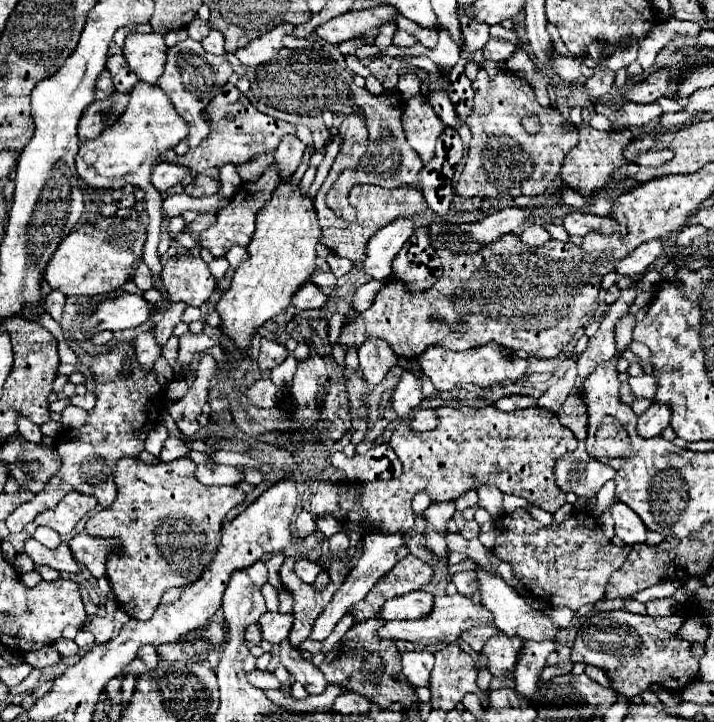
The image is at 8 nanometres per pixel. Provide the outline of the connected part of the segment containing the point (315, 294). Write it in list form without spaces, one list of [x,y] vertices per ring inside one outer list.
[[[305,283],[293,297],[297,309],[321,309],[327,303],[327,295],[313,283]]]

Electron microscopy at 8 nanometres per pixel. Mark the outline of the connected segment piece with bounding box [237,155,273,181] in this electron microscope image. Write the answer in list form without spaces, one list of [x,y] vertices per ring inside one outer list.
[[[259,155],[255,157],[255,161],[239,165],[237,173],[241,175],[243,181],[257,181],[257,177],[261,177],[261,173],[265,171],[265,165],[271,165],[271,163],[273,163],[273,155]]]

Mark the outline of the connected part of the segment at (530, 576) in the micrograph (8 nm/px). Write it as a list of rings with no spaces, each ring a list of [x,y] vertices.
[[[518,508],[512,513],[504,514],[497,522],[497,541],[493,553],[501,561],[509,561],[513,565],[515,577],[541,601],[549,605],[561,605],[577,611],[587,603],[597,603],[605,597],[605,585],[613,571],[617,571],[627,559],[631,547],[613,545],[597,525],[597,519],[589,511],[575,511],[573,517],[559,524],[544,525],[531,517],[531,513]]]

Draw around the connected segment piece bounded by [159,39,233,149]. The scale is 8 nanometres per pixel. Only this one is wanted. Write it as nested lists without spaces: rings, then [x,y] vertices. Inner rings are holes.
[[[187,39],[167,51],[167,65],[165,65],[165,73],[159,79],[159,87],[171,97],[175,109],[189,123],[189,137],[187,137],[189,149],[195,149],[197,145],[201,145],[201,141],[209,135],[209,125],[203,121],[201,111],[209,105],[215,93],[227,83],[231,73],[233,73],[231,63],[223,55],[207,53],[199,41]]]

